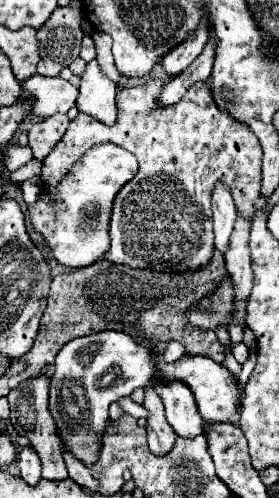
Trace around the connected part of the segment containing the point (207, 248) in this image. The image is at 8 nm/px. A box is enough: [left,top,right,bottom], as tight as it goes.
[42,79,262,269]

